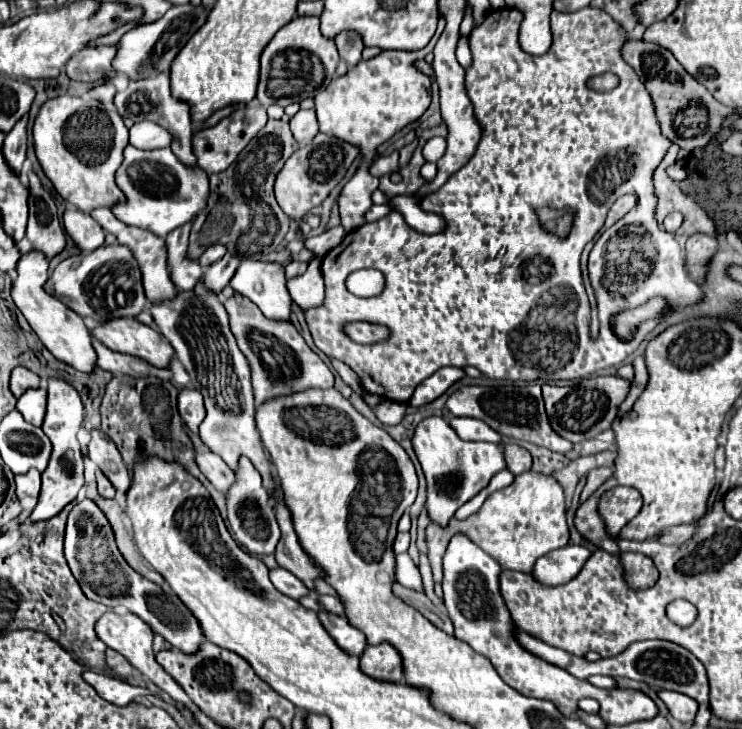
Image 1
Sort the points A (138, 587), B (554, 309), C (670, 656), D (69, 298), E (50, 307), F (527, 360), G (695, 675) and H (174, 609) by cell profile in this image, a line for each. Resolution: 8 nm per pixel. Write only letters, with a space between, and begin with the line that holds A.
A H
B F
C G
D
E

